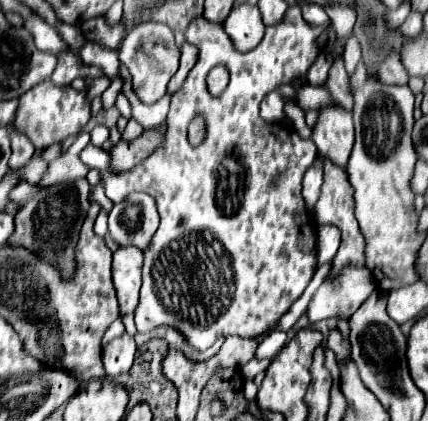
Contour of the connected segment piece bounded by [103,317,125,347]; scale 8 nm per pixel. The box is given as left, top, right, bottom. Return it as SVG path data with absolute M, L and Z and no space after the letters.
M121 317L117 319L117 321L113 321L111 325L109 325L109 329L105 331L105 335L103 335L103 347L107 345L107 341L111 341L111 339L115 339L115 337L121 337L125 333L125 325L123 325L123 321L121 321Z

